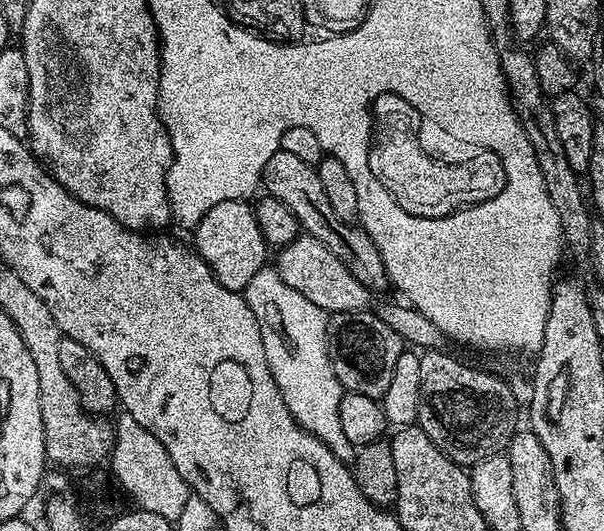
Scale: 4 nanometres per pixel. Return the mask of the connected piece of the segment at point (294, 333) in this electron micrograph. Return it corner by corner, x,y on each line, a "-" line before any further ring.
270,265
261,267
257,276
253,276
245,297
253,316
257,316
265,344
265,360
289,412
301,428
317,436
337,457
350,459
353,447
341,428
341,400
345,391
329,360
327,311
317,308
313,300
305,300
297,288
289,288
289,284
281,280
279,271

